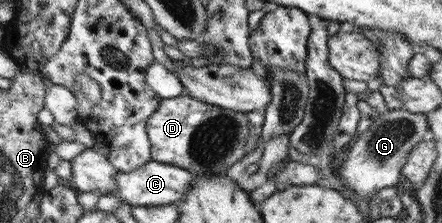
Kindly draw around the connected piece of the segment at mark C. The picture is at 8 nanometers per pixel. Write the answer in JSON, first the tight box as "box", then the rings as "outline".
{"box":[114,161,194,207],"outline":[[[151,161],[137,169],[115,176],[116,189],[114,194],[129,206],[157,207],[159,205],[177,204],[184,194],[194,184],[194,175],[179,167]]]}

